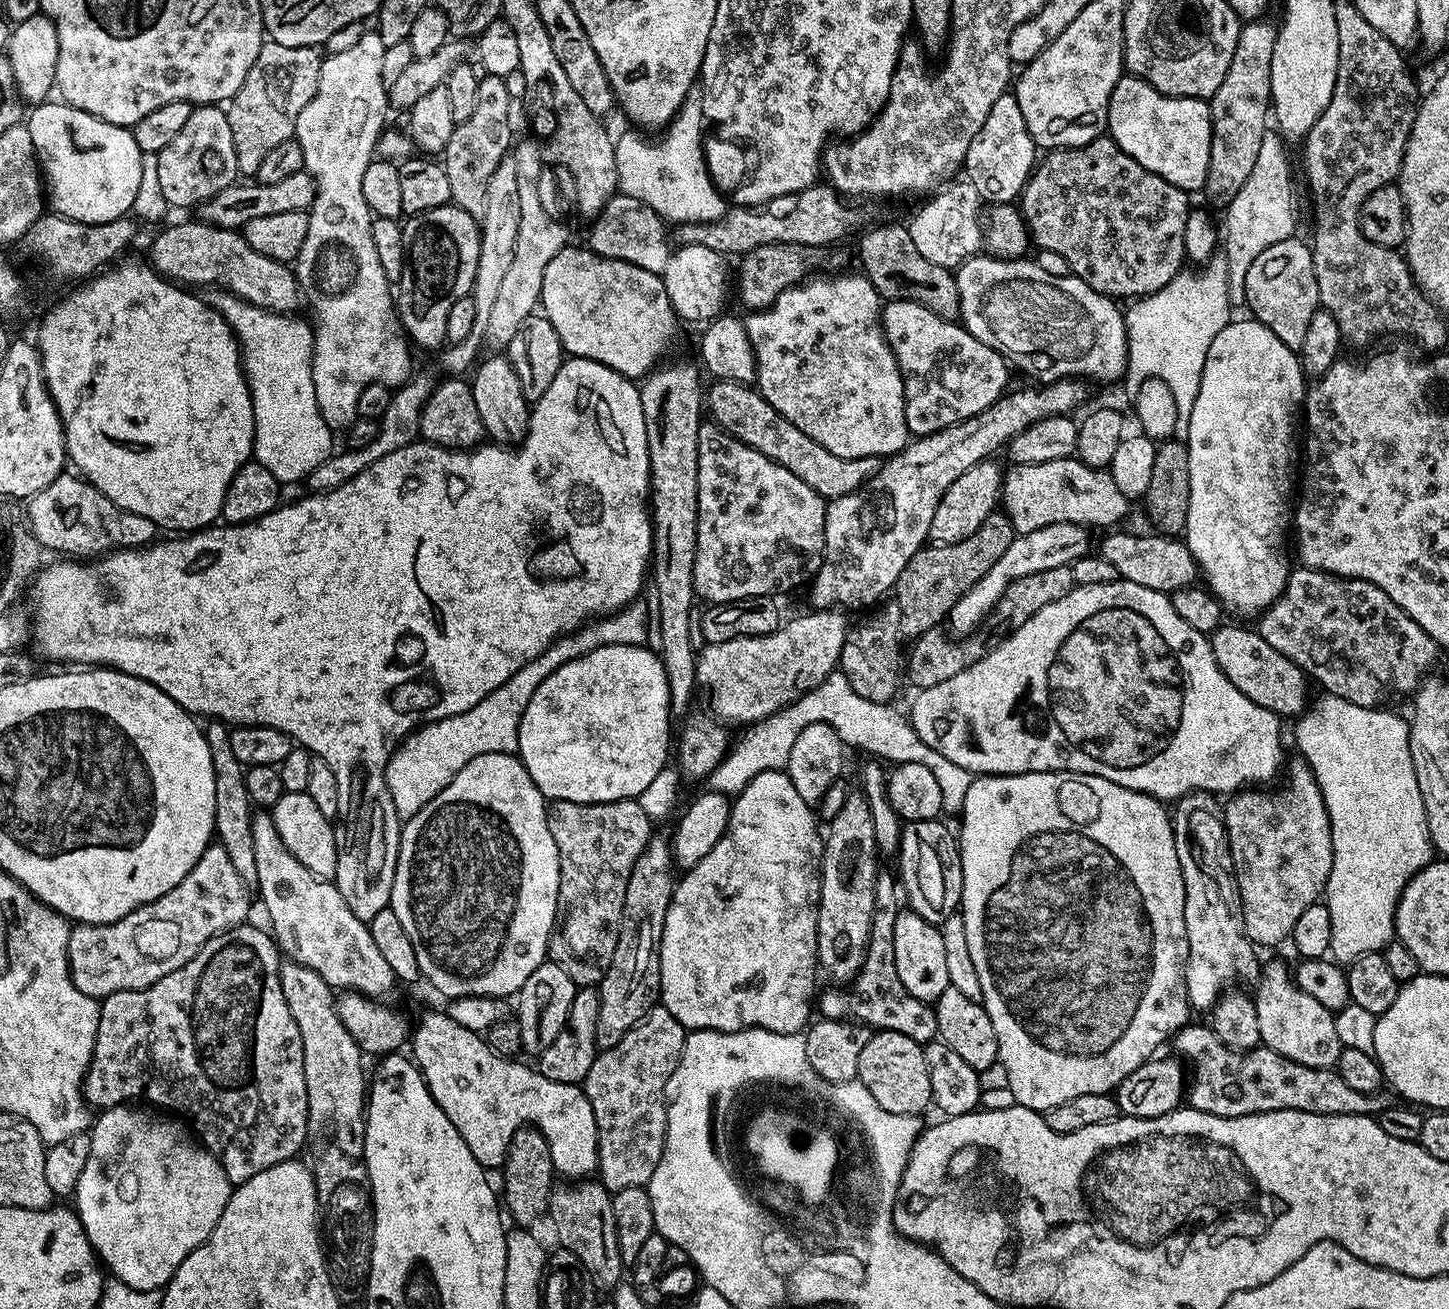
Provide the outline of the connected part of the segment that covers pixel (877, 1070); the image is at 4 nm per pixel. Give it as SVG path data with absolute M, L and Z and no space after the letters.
M877 1031L869 1035L862 1046L862 1054L858 1054L856 1075L874 1094L875 1101L891 1114L920 1116L923 1108L932 1104L924 1045L914 1042L914 1038L906 1038L906 1034Z

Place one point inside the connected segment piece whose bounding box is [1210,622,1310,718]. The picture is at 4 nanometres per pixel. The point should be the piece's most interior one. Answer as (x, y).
(1269, 679)

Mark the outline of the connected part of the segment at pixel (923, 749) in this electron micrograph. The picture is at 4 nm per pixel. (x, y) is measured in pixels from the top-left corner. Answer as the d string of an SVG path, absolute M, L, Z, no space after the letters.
M837 670L829 674L817 688L796 697L787 708L782 708L772 716L767 716L747 729L748 732L740 741L733 743L728 749L724 761L712 771L710 788L714 792L739 794L760 772L774 772L787 769L790 749L798 742L798 734L806 730L806 726L825 724L838 734L838 738L849 749L861 748L869 752L869 757L889 760L889 765L917 763L926 766L938 780L942 790L942 808L945 813L963 813L966 802L966 790L970 790L974 779L973 773L962 766L950 762L950 758L942 758L938 750L926 746L922 738L912 728L911 719L888 704L867 701L856 694L846 674Z

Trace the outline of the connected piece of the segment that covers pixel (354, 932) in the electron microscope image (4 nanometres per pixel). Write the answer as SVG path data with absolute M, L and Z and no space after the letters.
M267 811L253 815L252 829L258 865L255 887L260 888L264 908L272 919L270 932L279 951L287 959L317 972L334 990L351 990L372 1000L387 1001L387 996L398 988L398 981L378 946L374 946L367 923L354 918L354 910L346 906L346 898L342 898L333 881L319 880L286 850Z

